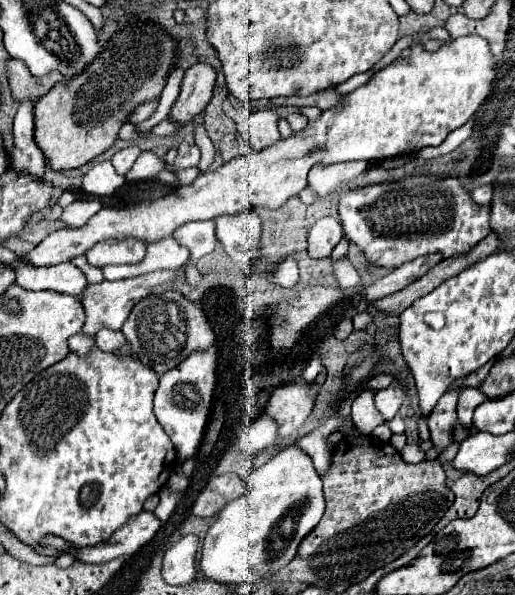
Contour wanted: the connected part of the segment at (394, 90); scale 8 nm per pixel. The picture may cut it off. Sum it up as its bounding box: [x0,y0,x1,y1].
[23,34,497,268]

